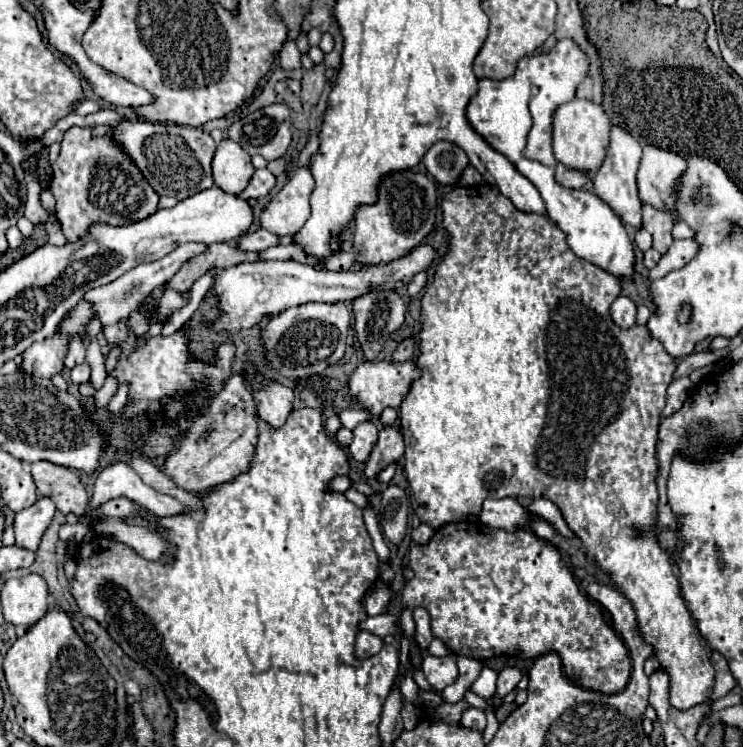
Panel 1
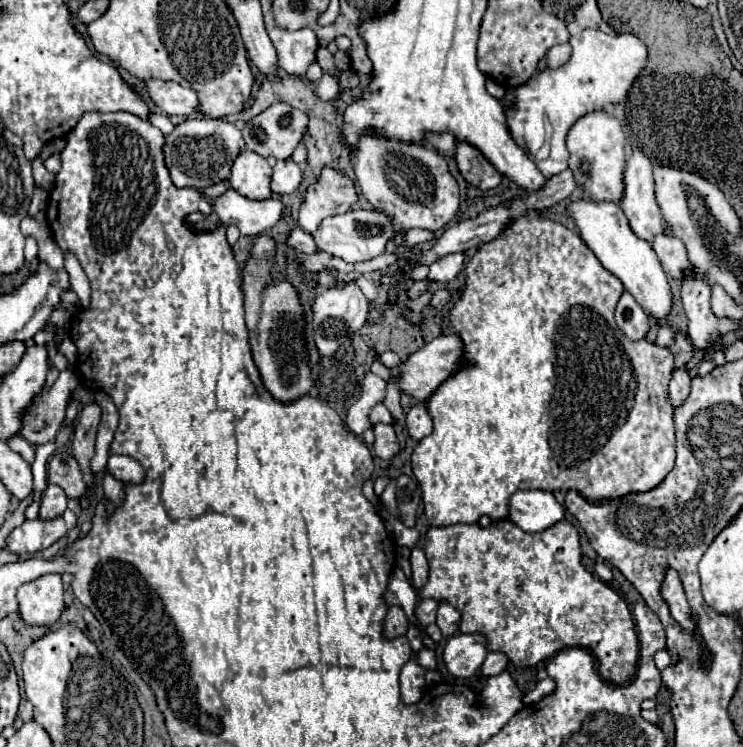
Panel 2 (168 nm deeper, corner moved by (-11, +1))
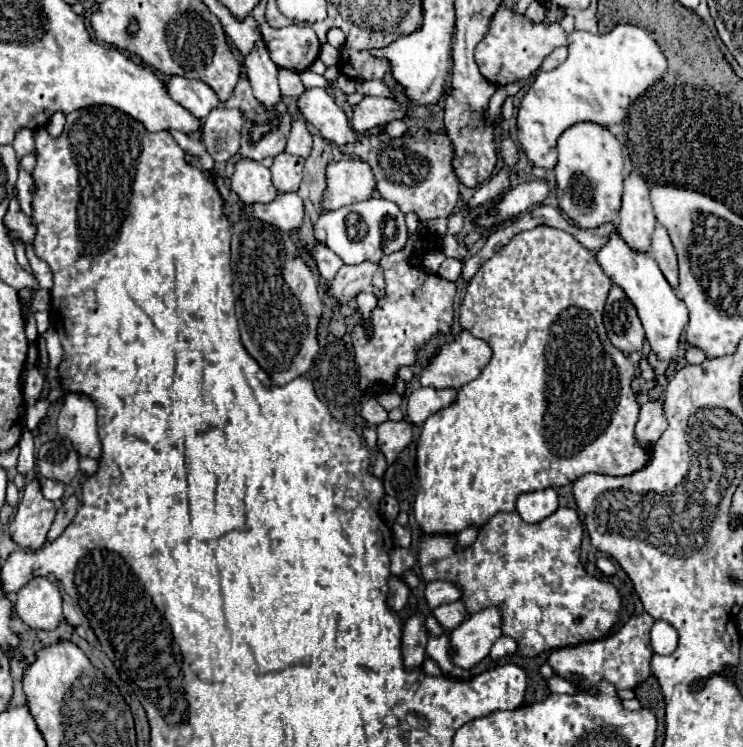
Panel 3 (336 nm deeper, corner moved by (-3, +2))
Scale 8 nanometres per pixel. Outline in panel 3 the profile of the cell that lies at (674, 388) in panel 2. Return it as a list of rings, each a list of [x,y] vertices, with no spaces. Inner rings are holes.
[[[650,400],[640,408],[640,416],[636,422],[636,442],[646,448],[652,442],[656,442],[662,432],[666,430],[666,418],[664,418],[664,410],[662,404],[658,400]]]

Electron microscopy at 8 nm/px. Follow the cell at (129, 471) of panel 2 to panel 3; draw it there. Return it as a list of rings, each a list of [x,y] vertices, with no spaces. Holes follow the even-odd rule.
[[[68,394],[58,416],[58,434],[68,436],[80,456],[100,458],[102,446],[96,430],[96,406],[84,394]]]

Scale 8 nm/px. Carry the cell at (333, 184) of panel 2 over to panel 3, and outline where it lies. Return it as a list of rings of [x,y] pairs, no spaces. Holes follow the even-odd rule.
[[[342,158],[332,162],[326,172],[328,194],[322,202],[324,210],[336,210],[346,204],[362,202],[376,190],[376,180],[368,162],[360,158]]]

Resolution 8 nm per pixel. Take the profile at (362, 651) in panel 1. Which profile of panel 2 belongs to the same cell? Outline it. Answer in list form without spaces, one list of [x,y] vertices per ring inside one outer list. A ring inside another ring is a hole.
[[[390,607],[386,617],[384,617],[384,631],[382,631],[382,635],[386,639],[396,639],[396,637],[406,635],[406,629],[408,629],[408,619],[406,619],[404,611],[400,607]]]

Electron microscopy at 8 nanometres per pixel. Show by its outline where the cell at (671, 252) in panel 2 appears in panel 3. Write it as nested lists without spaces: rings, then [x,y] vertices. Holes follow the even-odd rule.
[[[660,224],[656,226],[654,234],[652,234],[652,246],[650,246],[650,256],[656,260],[656,264],[660,266],[662,274],[666,276],[668,284],[672,288],[678,288],[678,264],[676,264],[676,252],[674,246],[670,242],[670,236],[666,232],[666,228],[662,228]]]

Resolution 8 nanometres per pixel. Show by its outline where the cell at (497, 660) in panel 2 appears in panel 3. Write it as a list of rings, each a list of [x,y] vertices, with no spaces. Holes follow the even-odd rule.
[[[500,636],[500,638],[494,642],[494,646],[492,646],[492,650],[490,650],[490,656],[496,660],[496,658],[502,658],[502,656],[508,656],[508,654],[516,652],[516,648],[518,648],[516,640],[512,640],[510,636]]]

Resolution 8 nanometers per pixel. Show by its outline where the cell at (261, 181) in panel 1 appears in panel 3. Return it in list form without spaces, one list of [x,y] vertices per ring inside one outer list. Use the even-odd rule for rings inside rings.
[[[282,152],[274,158],[272,164],[272,182],[278,188],[278,192],[294,192],[300,186],[302,180],[302,168],[304,158],[292,156],[288,152]]]

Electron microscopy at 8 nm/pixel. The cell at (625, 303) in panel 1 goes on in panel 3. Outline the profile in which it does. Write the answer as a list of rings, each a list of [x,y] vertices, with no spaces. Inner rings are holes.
[[[612,284],[606,306],[604,306],[604,326],[610,342],[624,354],[640,352],[644,344],[644,328],[636,314],[634,304],[628,300],[624,290]]]

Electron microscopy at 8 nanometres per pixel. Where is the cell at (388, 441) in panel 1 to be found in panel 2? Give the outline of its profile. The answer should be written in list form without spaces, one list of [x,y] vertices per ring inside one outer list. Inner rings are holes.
[[[414,405],[406,413],[406,431],[408,431],[408,437],[414,441],[420,441],[432,433],[432,419],[428,417],[424,405]]]

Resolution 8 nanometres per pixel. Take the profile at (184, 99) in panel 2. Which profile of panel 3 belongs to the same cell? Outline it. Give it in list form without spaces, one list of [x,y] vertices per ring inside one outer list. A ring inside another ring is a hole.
[[[172,76],[168,80],[168,92],[178,104],[182,104],[186,110],[190,110],[198,118],[206,118],[208,112],[218,108],[220,104],[216,92],[202,80]]]

